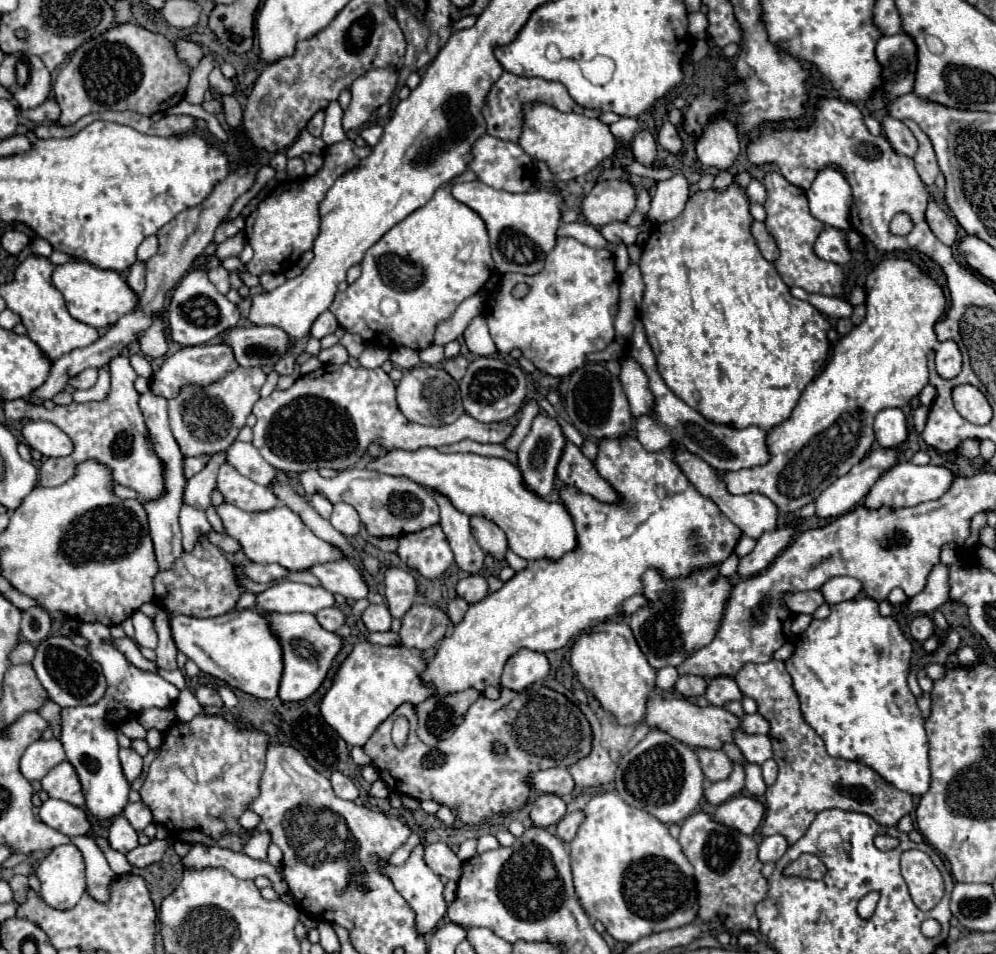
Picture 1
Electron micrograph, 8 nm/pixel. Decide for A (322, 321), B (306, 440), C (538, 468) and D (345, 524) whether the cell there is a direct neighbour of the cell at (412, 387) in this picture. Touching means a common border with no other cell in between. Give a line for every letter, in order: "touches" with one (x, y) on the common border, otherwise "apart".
A: apart
B: touches (419, 422)
C: apart
D: apart

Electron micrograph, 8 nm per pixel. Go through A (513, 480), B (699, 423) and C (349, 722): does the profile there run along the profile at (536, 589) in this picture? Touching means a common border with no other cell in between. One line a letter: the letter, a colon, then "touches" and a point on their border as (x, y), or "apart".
A: touches (575, 533)
B: touches (647, 450)
C: touches (424, 682)

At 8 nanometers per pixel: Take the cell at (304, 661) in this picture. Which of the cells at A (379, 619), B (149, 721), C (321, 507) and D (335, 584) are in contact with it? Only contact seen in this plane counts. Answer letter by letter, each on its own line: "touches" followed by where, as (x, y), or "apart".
A: apart
B: apart
C: apart
D: apart

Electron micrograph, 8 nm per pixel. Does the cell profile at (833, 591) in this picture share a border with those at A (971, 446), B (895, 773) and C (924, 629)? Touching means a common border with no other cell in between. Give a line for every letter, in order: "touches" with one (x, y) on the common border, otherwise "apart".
A: apart
B: touches (845, 600)
C: apart

